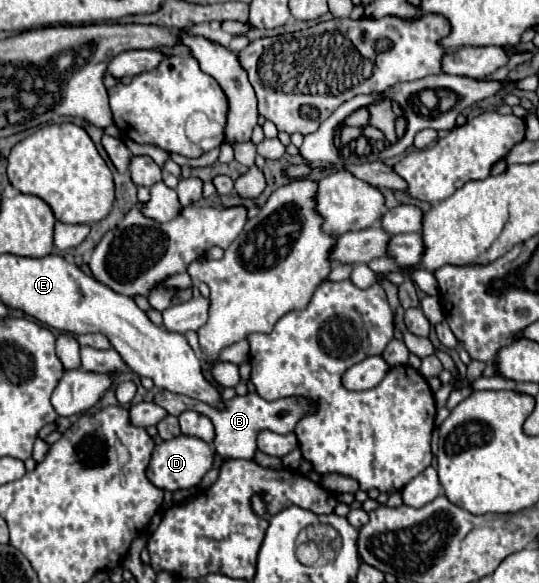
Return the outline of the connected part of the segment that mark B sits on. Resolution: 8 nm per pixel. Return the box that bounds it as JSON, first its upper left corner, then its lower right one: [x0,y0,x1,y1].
[154,391,318,459]

